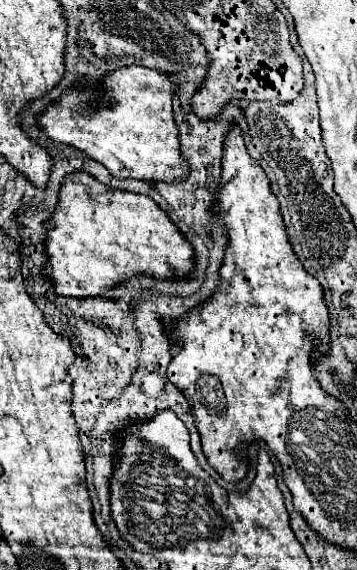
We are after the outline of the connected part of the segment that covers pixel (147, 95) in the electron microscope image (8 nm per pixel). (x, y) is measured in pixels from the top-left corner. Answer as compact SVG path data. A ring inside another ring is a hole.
M143 66L119 68L109 74L103 84L105 96L99 108L83 106L83 90L67 90L63 98L49 106L39 118L39 126L49 138L69 144L107 166L115 178L147 182L177 182L187 178L189 164L179 152L179 134L171 108L177 84L171 82L167 74Z

